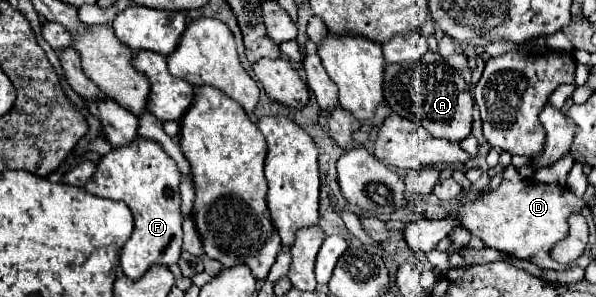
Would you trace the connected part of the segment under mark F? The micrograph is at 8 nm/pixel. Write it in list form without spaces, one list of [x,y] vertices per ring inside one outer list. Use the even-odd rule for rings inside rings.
[[[137,137],[137,141],[131,145],[109,151],[99,161],[95,177],[91,177],[91,181],[85,185],[91,195],[119,199],[133,213],[135,229],[121,251],[121,271],[131,281],[141,279],[153,265],[171,267],[179,263],[183,221],[179,207],[179,181],[181,173],[177,169],[177,163],[155,141]]]

